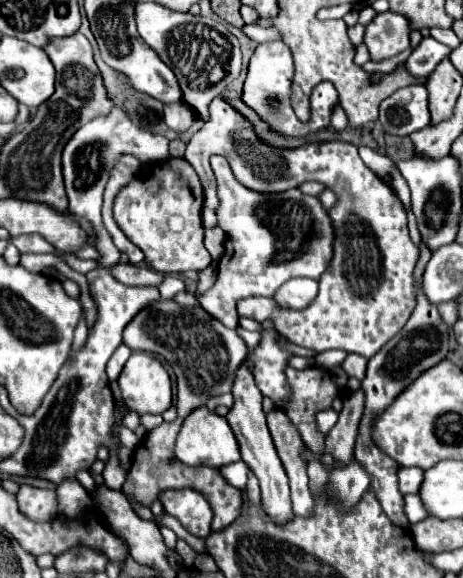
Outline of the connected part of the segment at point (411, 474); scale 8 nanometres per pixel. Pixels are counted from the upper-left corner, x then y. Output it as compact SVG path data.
M400 468L398 478L400 478L400 492L402 494L418 494L424 472L420 468Z

